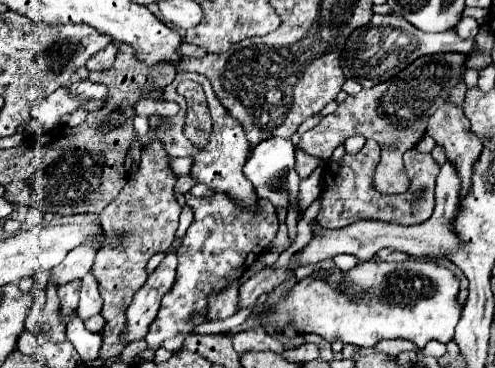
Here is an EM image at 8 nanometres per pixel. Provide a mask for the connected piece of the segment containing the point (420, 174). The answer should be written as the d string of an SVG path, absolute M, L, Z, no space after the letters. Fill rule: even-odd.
M367 141L363 149L355 155L345 153L341 163L325 163L323 171L323 191L321 191L321 209L317 213L317 223L325 229L341 229L351 225L357 219L373 217L399 225L417 225L431 217L435 207L435 177L439 173L437 161L429 153L419 153L415 147L405 151L403 161L407 175L411 179L411 189L403 195L381 195L373 189L373 173L379 163L381 147L375 141Z

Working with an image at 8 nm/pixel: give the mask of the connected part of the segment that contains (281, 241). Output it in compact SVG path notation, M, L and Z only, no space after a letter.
M281 223L275 235L275 238L266 249L266 251L271 252L273 256L261 256L263 262L267 263L265 265L273 265L277 261L280 254L287 250L290 246L291 242L288 238L287 226L285 223Z

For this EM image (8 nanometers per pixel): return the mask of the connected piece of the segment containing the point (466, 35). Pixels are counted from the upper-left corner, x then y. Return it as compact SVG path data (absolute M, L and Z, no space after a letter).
M463 17L459 21L459 25L455 27L455 31L457 31L457 35L461 39L475 39L475 35L479 31L479 25L477 25L477 21L473 17Z

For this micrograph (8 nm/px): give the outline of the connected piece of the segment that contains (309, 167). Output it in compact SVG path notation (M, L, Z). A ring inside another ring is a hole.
M297 153L297 163L295 163L295 169L297 169L297 175L299 175L301 179L309 177L309 175L311 175L317 167L319 167L319 159L309 157L309 155L305 155L305 153Z

